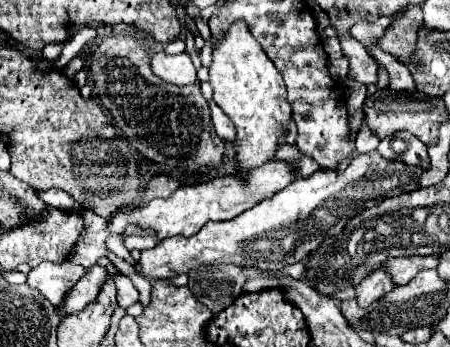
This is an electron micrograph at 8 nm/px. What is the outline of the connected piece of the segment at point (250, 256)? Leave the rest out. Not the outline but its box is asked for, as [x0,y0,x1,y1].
[137,150,423,280]

